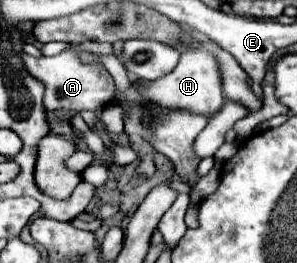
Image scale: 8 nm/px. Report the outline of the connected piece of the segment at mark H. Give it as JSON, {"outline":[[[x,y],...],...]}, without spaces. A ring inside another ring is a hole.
{"outline":[[[186,47],[182,49],[176,69],[158,81],[146,83],[142,97],[158,107],[188,107],[188,111],[212,115],[214,111],[220,111],[222,105],[226,103],[218,59],[206,49],[196,51],[192,47]]]}

